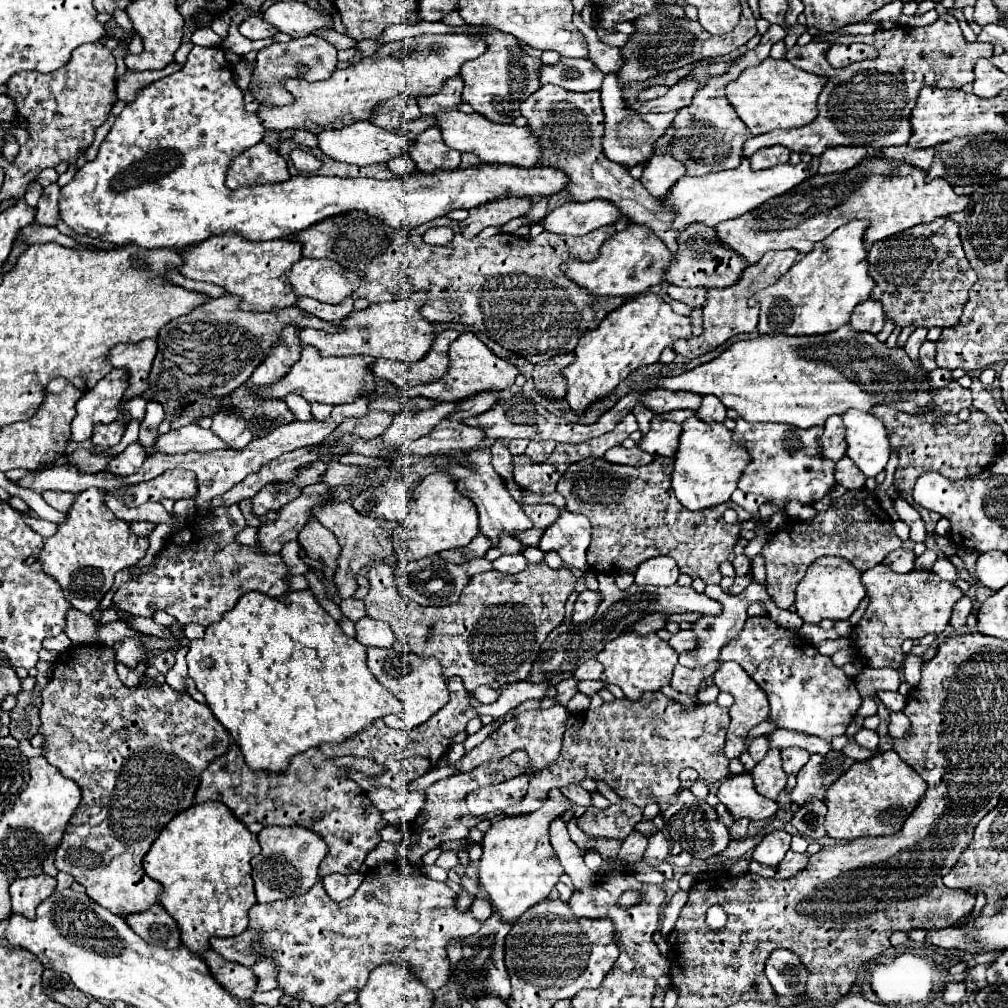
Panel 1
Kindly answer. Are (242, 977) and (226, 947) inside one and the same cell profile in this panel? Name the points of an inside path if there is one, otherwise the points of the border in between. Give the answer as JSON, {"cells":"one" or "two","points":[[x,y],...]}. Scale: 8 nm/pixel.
{"cells":"two","points":[[211,949],[218,952],[223,959],[237,962],[242,964],[242,966],[252,967]]}

